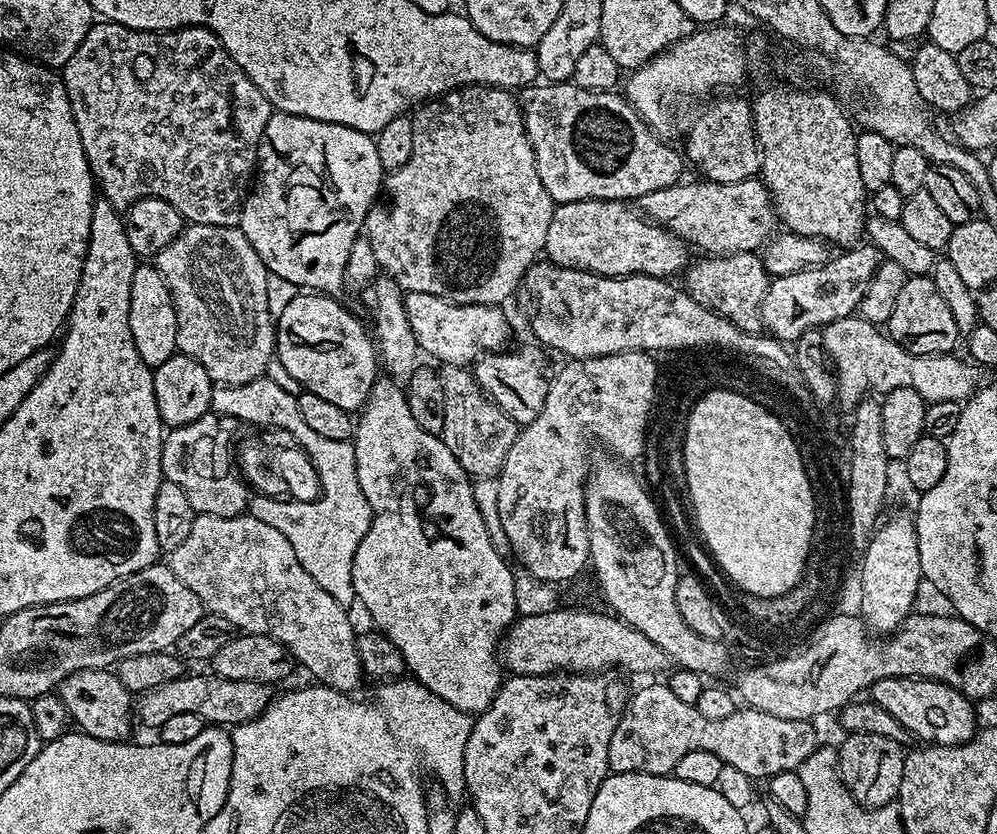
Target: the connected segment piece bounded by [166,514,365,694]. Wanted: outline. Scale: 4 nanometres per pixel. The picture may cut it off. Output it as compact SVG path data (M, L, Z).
M198 514L194 518L194 526L190 530L189 536L178 545L178 550L170 553L166 563L174 570L174 574L178 574L178 578L182 578L182 582L186 582L186 586L190 586L190 590L194 590L194 594L198 594L198 598L204 603L205 609L211 615L226 618L226 622L230 622L233 629L239 630L241 633L265 635L266 638L276 639L282 646L288 648L295 663L300 668L304 667L316 679L313 681L319 682L323 687L352 694L357 691L355 688L359 686L360 680L365 679L364 667L360 664L360 655L356 649L358 632L357 629L352 629L352 620L348 617L349 609L345 605L334 602L334 598L330 598L330 594L326 594L326 590L322 590L322 586L318 586L318 582L314 582L314 578L310 578L310 574L306 574L306 570L298 562L298 554L294 554L294 546L290 546L290 542L286 542L286 534L274 530L274 526L266 526L266 522L262 522L257 516L245 514L230 518L218 518L214 514L206 514L205 516Z

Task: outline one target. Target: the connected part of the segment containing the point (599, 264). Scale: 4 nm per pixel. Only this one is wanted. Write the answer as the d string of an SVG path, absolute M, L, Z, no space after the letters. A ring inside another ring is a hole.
M579 200L553 207L543 255L563 268L577 268L599 276L672 278L675 272L685 271L690 260L688 252L689 245L683 240L652 223L625 201Z

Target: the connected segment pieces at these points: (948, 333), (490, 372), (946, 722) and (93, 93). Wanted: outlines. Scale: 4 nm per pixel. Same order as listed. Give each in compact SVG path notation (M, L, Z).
M931 275L909 276L906 286L902 286L898 303L894 305L894 314L890 314L886 332L894 342L915 356L946 356L955 353L956 343L962 340L958 325L954 323L954 314L950 314L950 306L946 306L942 294L938 294L938 286L934 286Z
M535 347L520 348L517 352L509 351L507 354L484 354L474 364L478 386L518 426L534 422L534 418L542 414L546 394L550 394L552 385L554 367L548 361L549 353L543 347Z
M914 676L882 678L870 689L870 699L890 718L898 718L902 726L913 737L921 736L921 741L934 744L964 744L978 731L973 701L954 690L948 684L937 680L921 680Z
M96 22L86 34L86 38L82 38L78 50L74 50L70 62L64 64L62 79L70 102L70 110L74 114L74 122L78 126L82 150L88 159L95 187L103 199L109 200L117 210L127 210L142 198L162 198L170 202L170 206L174 206L174 210L178 210L178 214L182 214L185 221L193 224L231 228L239 225L244 201L258 168L256 155L260 139L266 130L266 122L272 120L274 109L266 94L262 94L262 90L254 86L252 79L241 70L238 62L230 58L230 54L213 32L208 28L177 28L174 32L139 32L121 24Z

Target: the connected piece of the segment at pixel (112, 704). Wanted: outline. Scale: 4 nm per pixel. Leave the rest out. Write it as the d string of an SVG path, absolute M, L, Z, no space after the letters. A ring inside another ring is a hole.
M87 668L70 674L58 689L61 702L66 706L71 723L87 736L99 740L127 741L134 725L134 696L116 677L115 671L106 668Z

